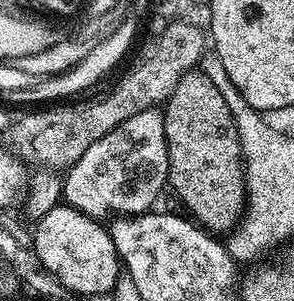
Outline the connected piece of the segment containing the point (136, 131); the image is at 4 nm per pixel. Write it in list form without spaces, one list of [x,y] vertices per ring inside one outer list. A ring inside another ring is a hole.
[[[159,108],[146,109],[144,113],[136,113],[136,117],[128,117],[124,125],[116,125],[112,133],[100,137],[91,145],[84,157],[76,161],[65,172],[62,199],[69,206],[83,211],[91,219],[105,220],[105,215],[110,217],[133,217],[145,215],[151,210],[150,207],[158,199],[158,194],[168,187],[170,174],[168,173],[168,145],[164,133],[165,114]]]

